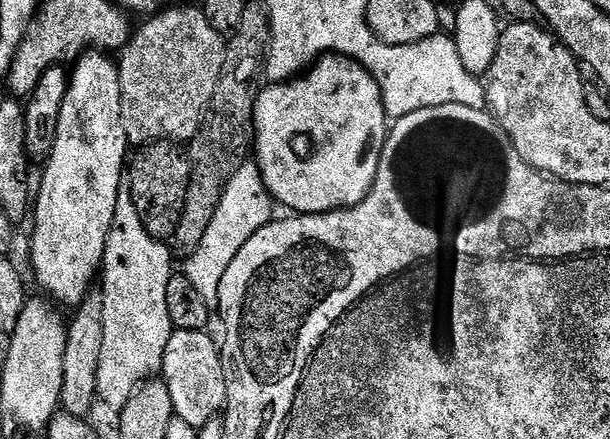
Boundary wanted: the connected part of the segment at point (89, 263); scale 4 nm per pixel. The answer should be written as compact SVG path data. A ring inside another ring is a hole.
M88 51L83 54L82 57L79 58L78 61L74 62L73 69L75 69L75 75L71 77L71 84L68 86L68 95L65 99L63 110L59 113L59 132L55 139L55 144L49 154L49 160L46 162L47 170L43 173L43 189L41 185L41 196L36 200L33 206L33 218L35 217L35 234L31 237L31 265L35 268L35 277L39 280L39 285L44 289L46 296L50 298L50 300L58 303L60 306L68 307L67 305L71 305L71 307L78 307L86 300L89 294L92 292L91 284L96 284L97 278L100 276L101 270L105 265L105 258L107 255L107 243L111 239L111 228L113 227L113 223L115 222L115 212L117 211L117 203L119 202L119 193L125 188L125 170L129 165L129 157L127 161L127 141L129 142L129 124L128 124L128 114L125 112L125 102L123 99L123 77L119 74L119 66L116 64L114 60L110 61L108 54L103 51Z

